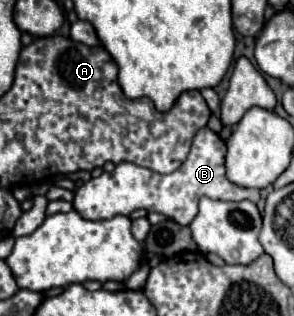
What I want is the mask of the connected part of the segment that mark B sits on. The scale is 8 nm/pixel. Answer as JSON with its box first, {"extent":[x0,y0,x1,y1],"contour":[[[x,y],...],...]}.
{"extent":[73,128,259,226],"contour":[[[201,128],[191,144],[191,152],[179,170],[171,174],[157,174],[149,168],[121,162],[115,166],[115,176],[103,172],[99,178],[89,180],[81,188],[75,190],[73,208],[87,220],[105,220],[117,214],[129,216],[133,210],[143,208],[147,212],[159,212],[177,224],[189,226],[197,216],[197,202],[201,196],[209,196],[213,200],[259,200],[259,190],[241,188],[227,180],[225,176],[225,140],[221,140],[213,130]]]}

